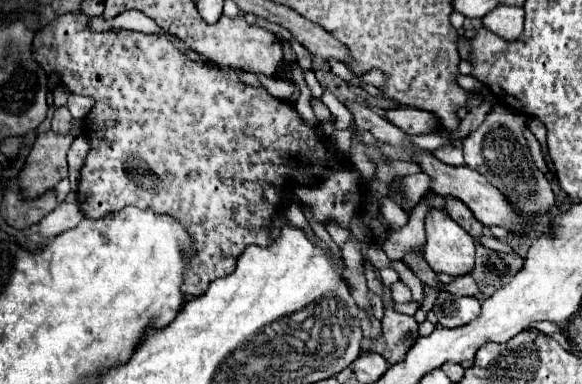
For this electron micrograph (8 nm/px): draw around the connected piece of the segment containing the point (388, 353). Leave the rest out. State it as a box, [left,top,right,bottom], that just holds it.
[362,263,418,365]

